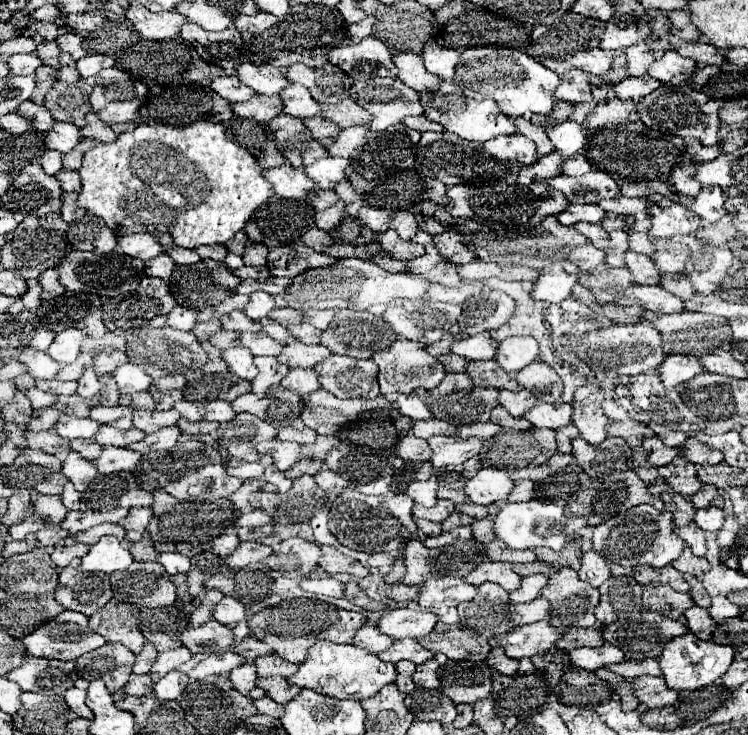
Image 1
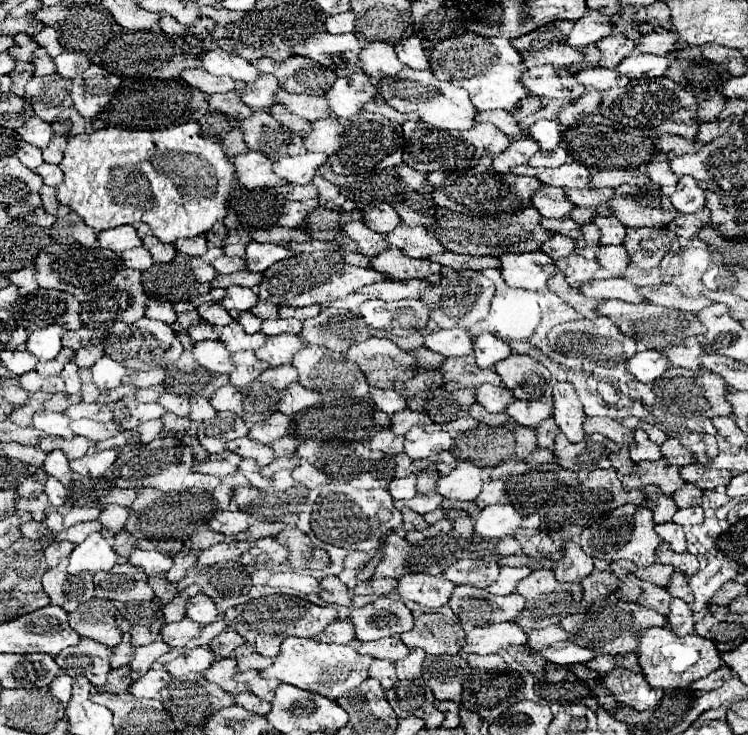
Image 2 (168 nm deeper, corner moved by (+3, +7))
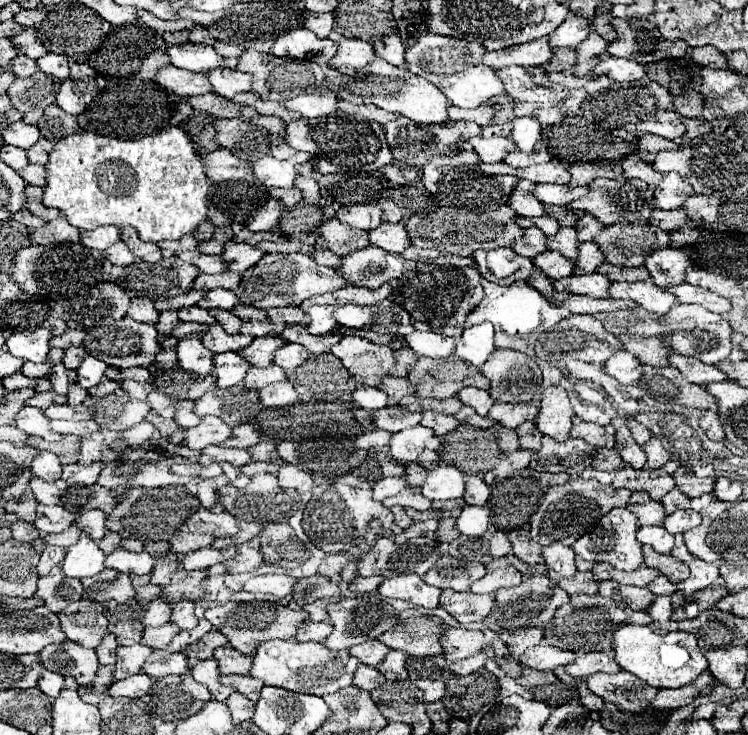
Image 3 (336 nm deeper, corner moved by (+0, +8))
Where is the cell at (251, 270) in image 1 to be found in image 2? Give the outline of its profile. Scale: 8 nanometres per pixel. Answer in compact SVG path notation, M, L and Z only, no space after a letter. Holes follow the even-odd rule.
M219 257L211 263L215 269L219 269L219 273L235 273L235 271L241 271L245 269L245 259L241 257Z

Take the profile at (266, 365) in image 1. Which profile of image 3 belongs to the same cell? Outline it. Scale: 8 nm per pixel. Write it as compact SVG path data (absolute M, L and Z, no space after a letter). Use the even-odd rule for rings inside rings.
M224 352L224 354L216 356L214 376L216 376L220 388L230 388L230 386L240 384L250 368L252 368L250 362L246 362L240 354Z

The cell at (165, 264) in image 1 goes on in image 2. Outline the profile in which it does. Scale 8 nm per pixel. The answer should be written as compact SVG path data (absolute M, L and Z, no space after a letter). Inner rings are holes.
M145 247L139 249L127 249L119 255L123 259L123 265L129 269L137 269L137 271L145 271L153 265L153 259L149 255L149 251Z

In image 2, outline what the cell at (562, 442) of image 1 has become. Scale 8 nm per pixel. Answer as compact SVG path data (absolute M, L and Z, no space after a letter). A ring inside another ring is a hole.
M549 417L547 421L541 421L541 423L535 427L537 445L539 445L539 447L551 447L557 433L559 433L559 427L555 425L555 421L551 421L551 417Z

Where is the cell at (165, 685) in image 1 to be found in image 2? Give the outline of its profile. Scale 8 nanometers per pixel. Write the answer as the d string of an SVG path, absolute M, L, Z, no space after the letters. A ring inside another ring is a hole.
M157 667L157 669L149 669L143 677L135 679L127 691L135 697L155 697L159 689L163 689L169 681L171 681L171 675L165 669Z

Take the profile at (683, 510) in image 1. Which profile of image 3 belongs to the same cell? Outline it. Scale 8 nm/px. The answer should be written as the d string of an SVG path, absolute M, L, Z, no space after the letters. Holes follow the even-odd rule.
M634 492L630 498L630 504L626 508L638 516L640 526L648 526L648 524L658 526L666 518L664 504L652 500L646 492Z

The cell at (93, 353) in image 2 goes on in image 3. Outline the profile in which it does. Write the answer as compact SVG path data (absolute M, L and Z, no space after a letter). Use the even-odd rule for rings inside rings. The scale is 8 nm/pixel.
M68 348L62 364L64 364L66 368L74 368L74 370L76 370L86 356L88 356L88 352L86 352L84 348Z

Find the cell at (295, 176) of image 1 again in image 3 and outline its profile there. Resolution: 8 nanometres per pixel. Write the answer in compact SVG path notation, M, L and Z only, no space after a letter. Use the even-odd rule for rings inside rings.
M218 148L212 154L204 156L204 162L208 164L208 176L212 182L246 182L254 178L252 164L238 158L228 148Z

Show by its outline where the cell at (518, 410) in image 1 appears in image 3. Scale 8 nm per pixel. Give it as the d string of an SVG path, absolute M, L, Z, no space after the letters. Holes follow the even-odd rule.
M474 386L462 388L456 396L458 396L464 404L472 406L480 416L486 416L488 410L492 408L492 404L496 402L496 400L490 396L488 390L478 390L478 388L474 388Z

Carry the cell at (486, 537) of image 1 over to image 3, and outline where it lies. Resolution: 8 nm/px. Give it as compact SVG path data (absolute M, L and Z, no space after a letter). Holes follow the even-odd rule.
M442 518L442 520L440 520L440 528L438 528L438 532L436 532L438 542L450 542L450 540L454 540L458 534L460 534L460 532L458 532L458 528L456 528L456 520L454 520L454 518Z

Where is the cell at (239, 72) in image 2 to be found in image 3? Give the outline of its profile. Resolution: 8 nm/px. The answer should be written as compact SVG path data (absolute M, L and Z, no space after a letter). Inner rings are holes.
M180 44L180 46L168 46L168 56L174 66L186 68L192 72L210 72L220 68L220 62L224 60L212 46L208 44Z

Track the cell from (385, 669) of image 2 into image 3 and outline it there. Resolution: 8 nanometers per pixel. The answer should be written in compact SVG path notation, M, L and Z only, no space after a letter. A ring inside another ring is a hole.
M360 664L358 670L356 670L356 674L354 674L354 680L352 680L352 682L354 682L356 686L360 686L360 688L374 690L374 688L378 688L384 680L386 680L386 678L384 678L384 674L378 672L378 668L370 668L370 666Z

